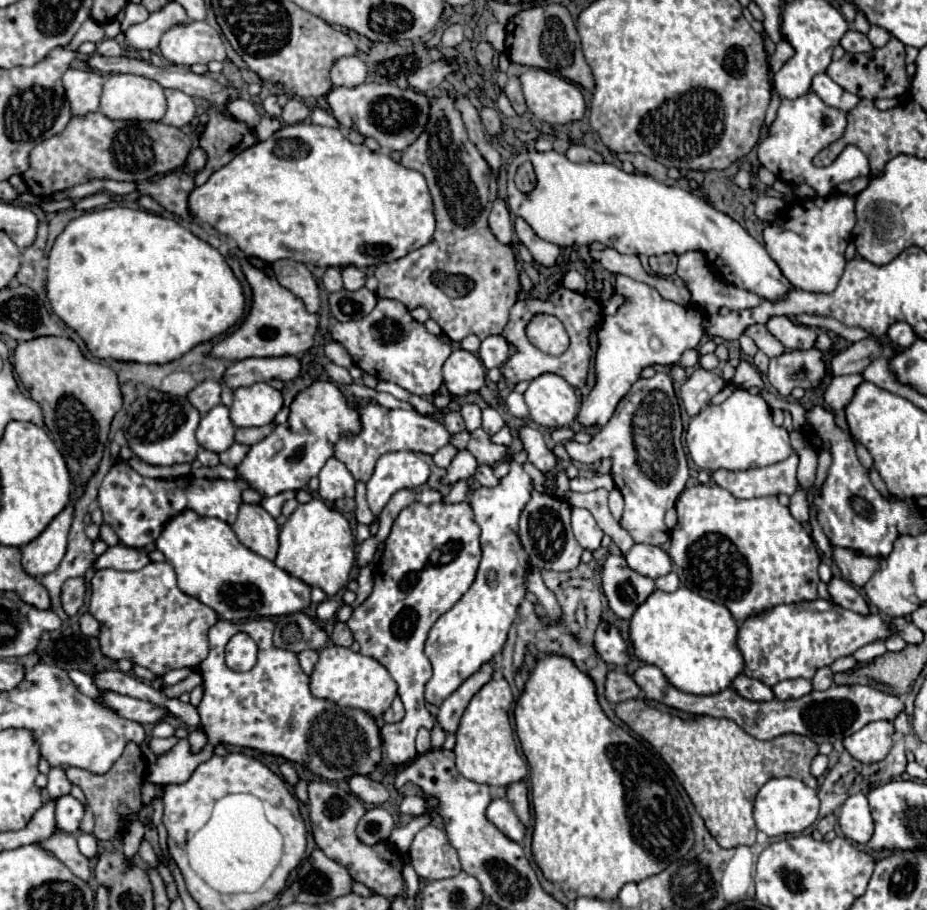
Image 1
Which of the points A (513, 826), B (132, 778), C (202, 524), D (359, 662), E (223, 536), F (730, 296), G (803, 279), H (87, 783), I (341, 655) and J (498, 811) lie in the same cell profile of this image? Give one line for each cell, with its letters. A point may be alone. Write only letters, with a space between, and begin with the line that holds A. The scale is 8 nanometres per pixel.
A J
B H
C E
D I
F
G

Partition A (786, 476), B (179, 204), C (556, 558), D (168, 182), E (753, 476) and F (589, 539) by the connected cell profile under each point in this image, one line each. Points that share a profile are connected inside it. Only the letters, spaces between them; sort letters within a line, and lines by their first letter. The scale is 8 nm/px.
A E
B D
C
F

